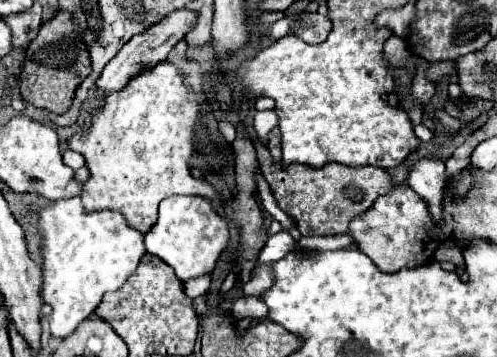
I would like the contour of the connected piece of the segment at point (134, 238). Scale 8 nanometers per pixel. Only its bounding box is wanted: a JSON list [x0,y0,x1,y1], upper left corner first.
[37,197,145,339]

